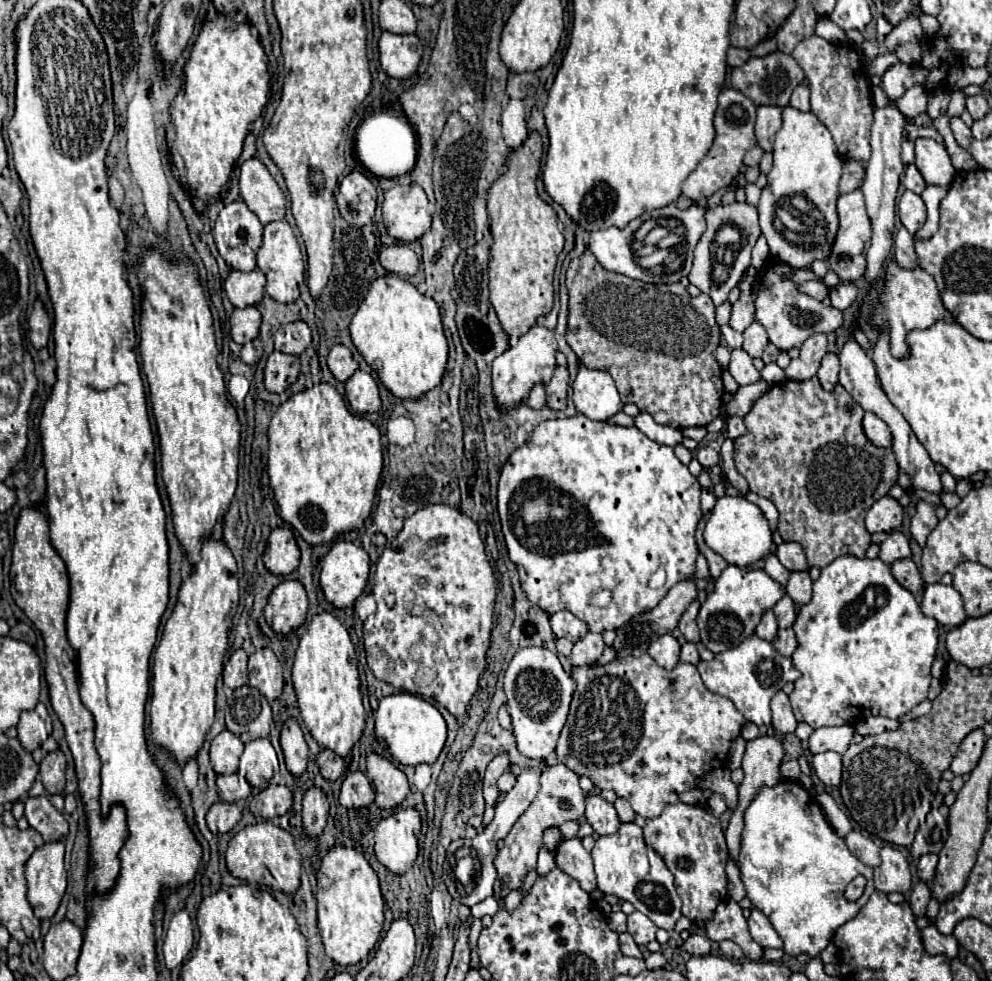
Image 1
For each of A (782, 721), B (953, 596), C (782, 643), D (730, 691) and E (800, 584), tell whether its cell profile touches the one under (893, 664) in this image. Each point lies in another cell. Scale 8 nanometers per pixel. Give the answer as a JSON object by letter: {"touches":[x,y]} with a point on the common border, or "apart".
{"A":{"touches":[792,708]},"B":{"touches":[927,615]},"C":{"touches":[797,641]},"D":{"touches":[796,669]},"E":{"touches":[811,596]}}

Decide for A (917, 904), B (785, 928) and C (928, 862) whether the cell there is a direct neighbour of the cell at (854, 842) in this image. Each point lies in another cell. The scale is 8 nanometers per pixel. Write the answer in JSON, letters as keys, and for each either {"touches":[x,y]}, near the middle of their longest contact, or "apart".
{"A":"apart","B":{"touches":[855,855]},"C":"apart"}

